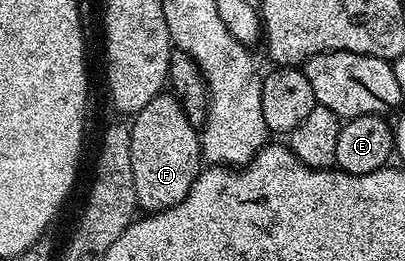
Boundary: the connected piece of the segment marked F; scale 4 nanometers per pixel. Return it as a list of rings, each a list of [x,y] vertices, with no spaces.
[[[171,93],[155,95],[130,123],[130,169],[134,169],[134,189],[136,190],[136,206],[141,212],[151,213],[154,211],[165,211],[186,193],[190,193],[190,185],[200,176],[202,170],[202,148],[200,146],[201,132],[190,121],[186,121],[186,113],[182,105]]]

